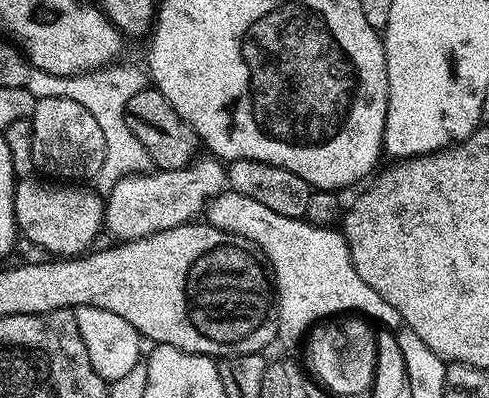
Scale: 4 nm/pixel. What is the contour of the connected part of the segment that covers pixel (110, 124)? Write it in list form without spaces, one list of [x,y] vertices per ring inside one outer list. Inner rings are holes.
[[[111,63],[96,72],[88,72],[81,76],[50,76],[47,72],[34,70],[31,71],[28,81],[28,87],[32,90],[32,94],[39,100],[72,98],[72,102],[80,102],[80,106],[84,106],[84,110],[88,110],[92,114],[92,118],[96,118],[96,122],[100,122],[100,130],[104,130],[104,142],[106,143],[100,183],[106,190],[114,188],[116,182],[120,182],[126,176],[147,171],[151,167],[148,150],[144,150],[144,146],[140,146],[136,134],[132,134],[126,121],[128,98],[132,98],[132,94],[136,94],[144,87],[144,72],[139,65],[138,69],[134,64],[118,63]]]

